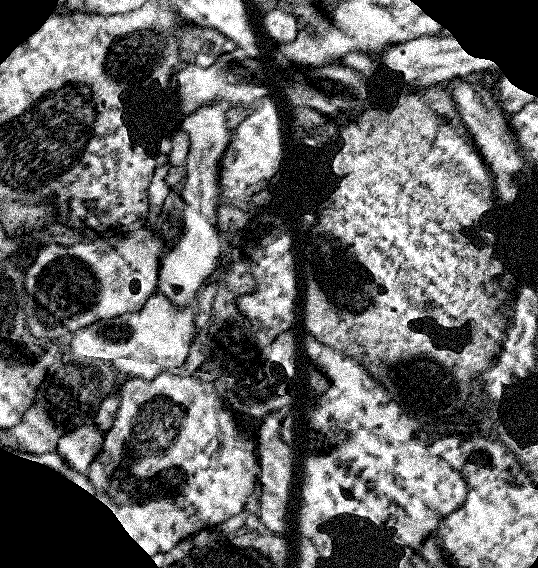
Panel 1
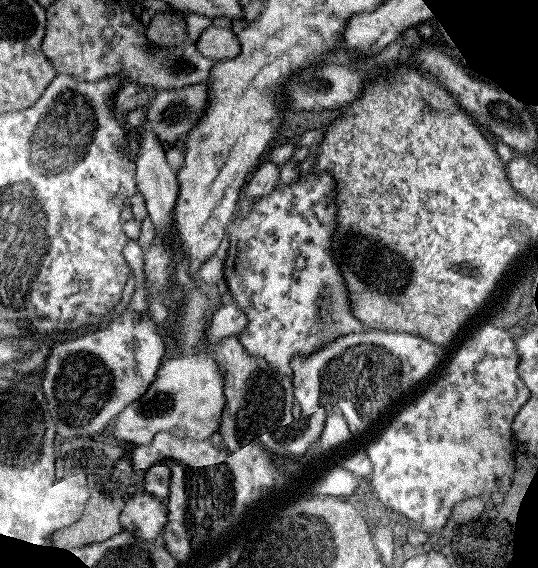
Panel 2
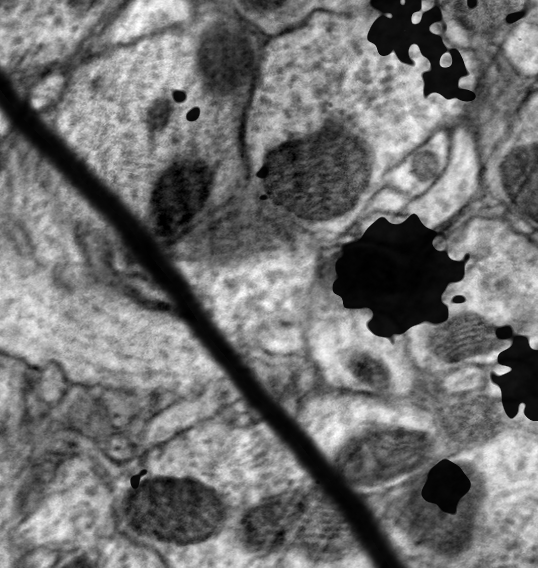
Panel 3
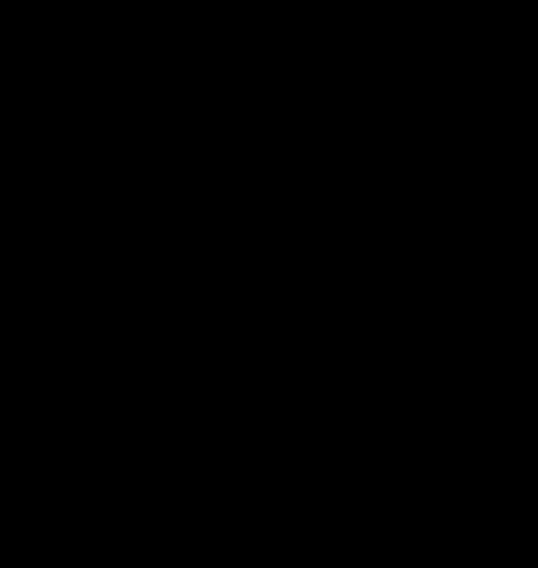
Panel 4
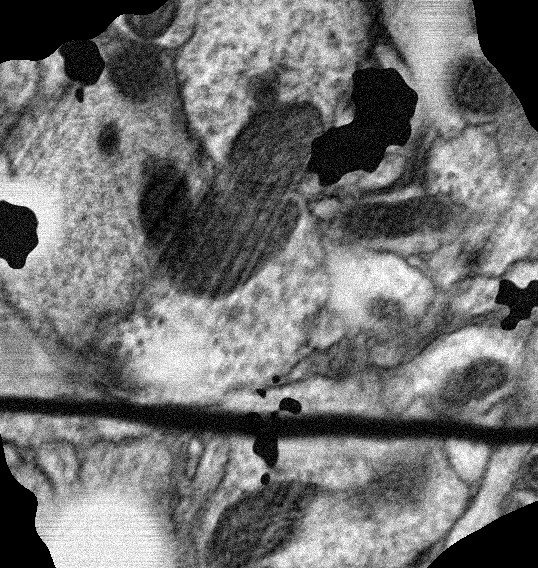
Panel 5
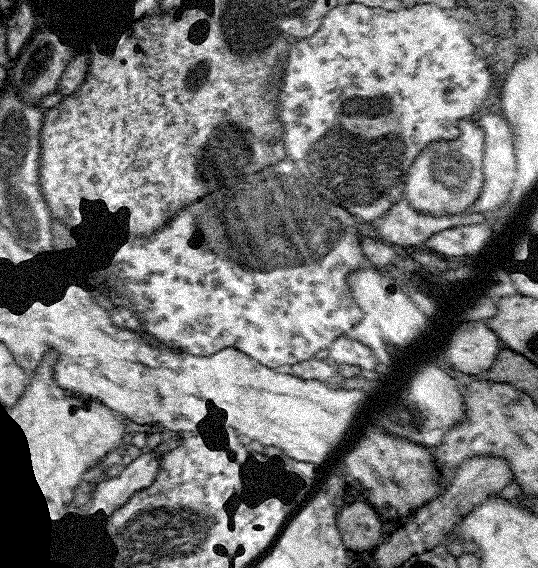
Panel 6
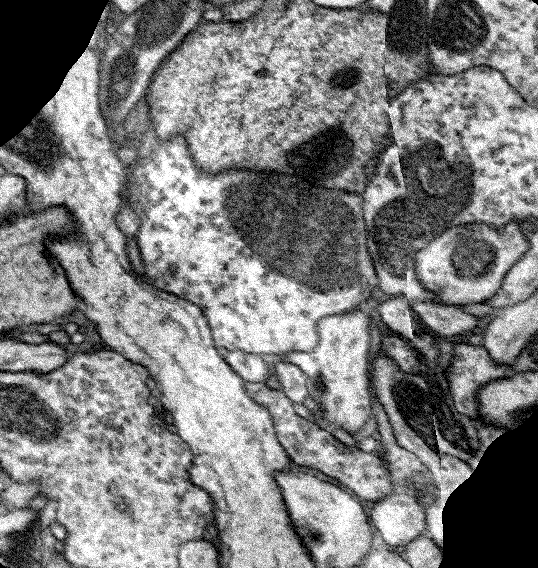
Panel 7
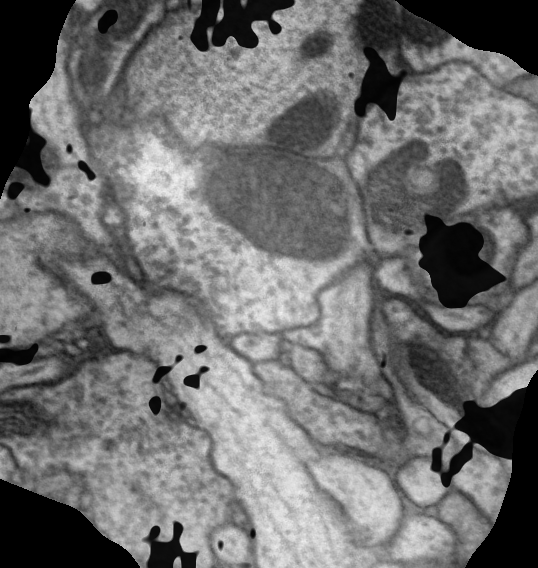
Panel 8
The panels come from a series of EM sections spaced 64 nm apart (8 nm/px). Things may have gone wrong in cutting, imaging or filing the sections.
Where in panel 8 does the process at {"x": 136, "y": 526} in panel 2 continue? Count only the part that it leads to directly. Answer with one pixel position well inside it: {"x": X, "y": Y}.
{"x": 424, "y": 483}

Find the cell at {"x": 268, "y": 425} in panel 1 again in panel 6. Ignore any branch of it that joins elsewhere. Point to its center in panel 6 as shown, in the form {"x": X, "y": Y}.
{"x": 500, "y": 164}

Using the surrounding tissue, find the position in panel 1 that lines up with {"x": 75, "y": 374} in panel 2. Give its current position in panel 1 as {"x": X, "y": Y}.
{"x": 59, "y": 277}

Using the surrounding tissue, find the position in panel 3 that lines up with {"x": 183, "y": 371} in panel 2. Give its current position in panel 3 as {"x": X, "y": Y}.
{"x": 331, "y": 364}

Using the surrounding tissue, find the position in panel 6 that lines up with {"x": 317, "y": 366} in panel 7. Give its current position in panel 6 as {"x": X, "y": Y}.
{"x": 374, "y": 330}

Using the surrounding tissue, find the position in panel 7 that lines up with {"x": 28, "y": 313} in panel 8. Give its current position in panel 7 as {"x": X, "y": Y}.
{"x": 28, "y": 300}

